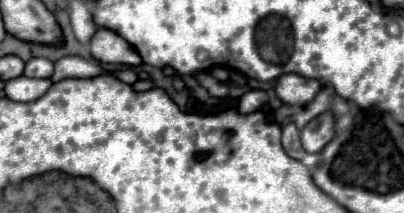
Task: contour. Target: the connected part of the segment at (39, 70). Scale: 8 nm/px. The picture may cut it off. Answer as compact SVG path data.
M44 57L30 59L24 69L24 75L34 77L34 79L48 79L48 77L52 77L52 73L54 73L54 63Z

